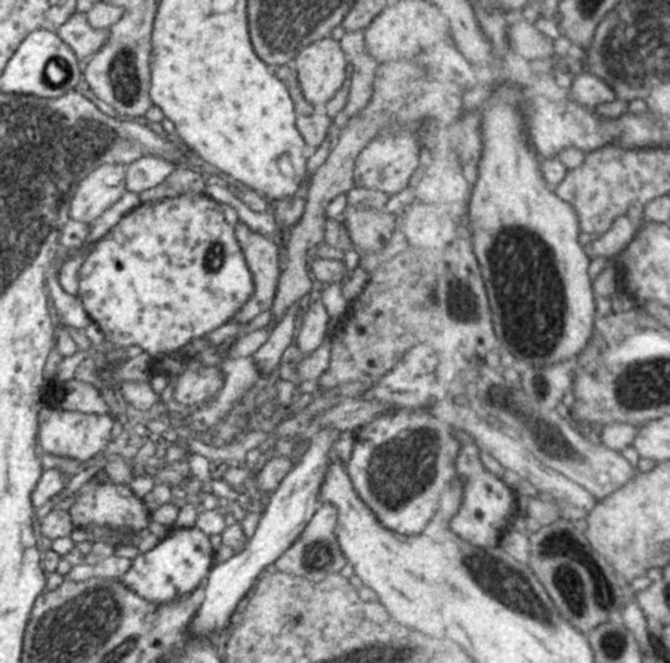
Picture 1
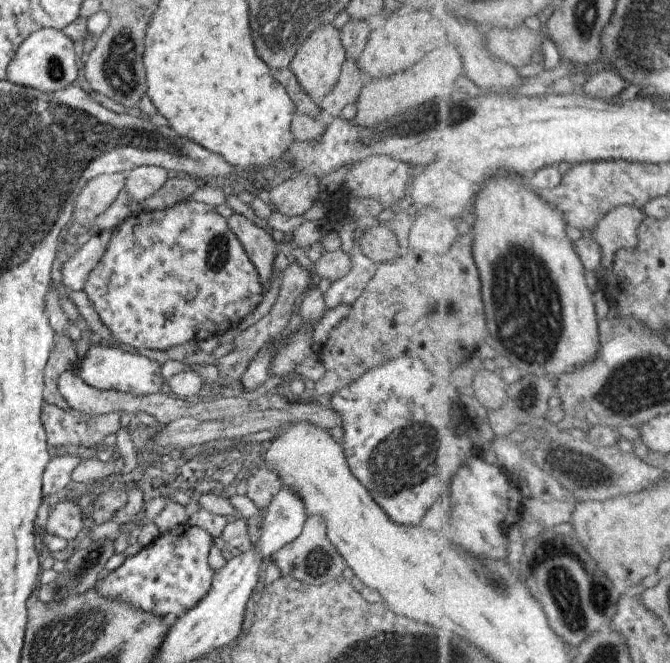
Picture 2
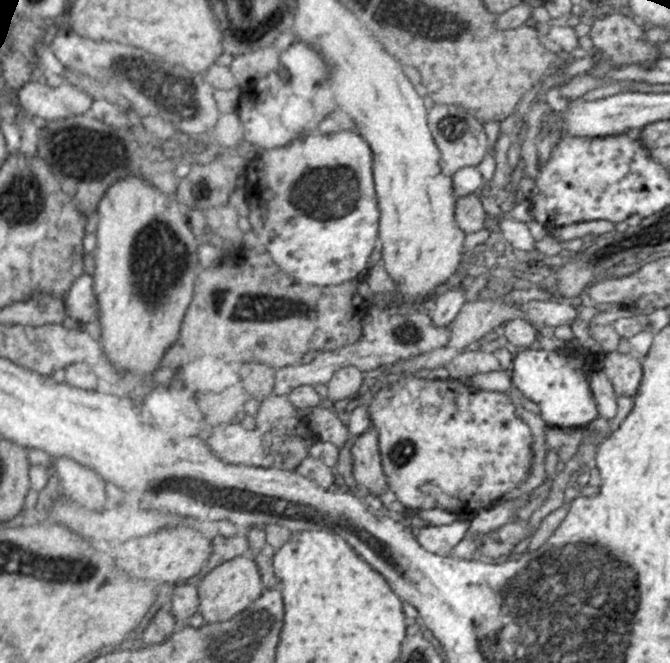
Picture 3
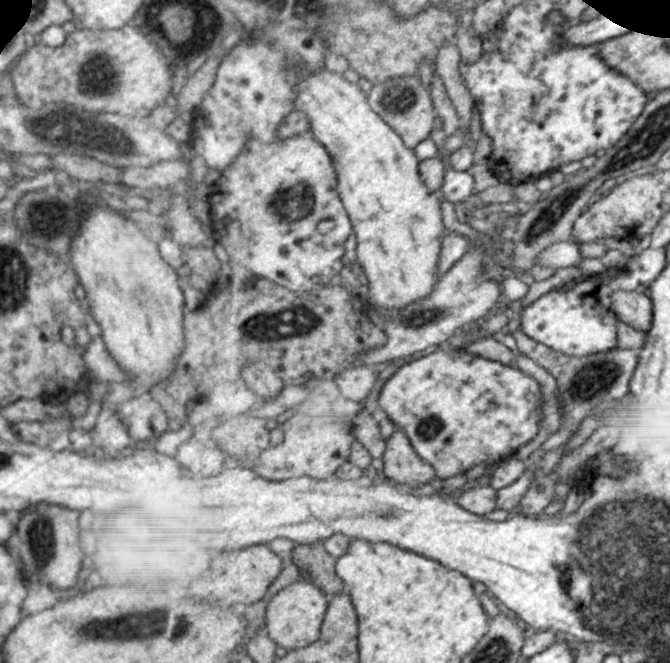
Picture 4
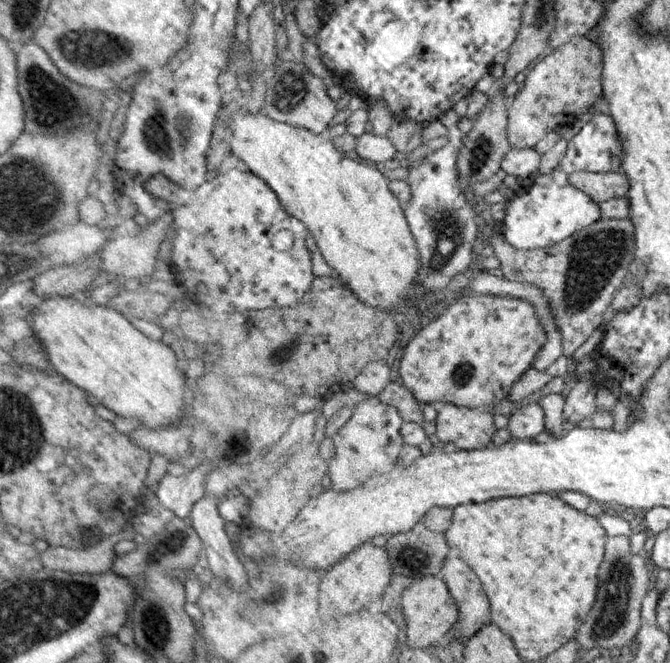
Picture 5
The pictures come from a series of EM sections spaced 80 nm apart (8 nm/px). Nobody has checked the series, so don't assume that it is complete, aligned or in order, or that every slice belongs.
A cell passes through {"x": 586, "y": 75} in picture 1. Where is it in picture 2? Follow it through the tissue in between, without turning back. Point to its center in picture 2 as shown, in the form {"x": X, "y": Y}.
{"x": 607, "y": 85}

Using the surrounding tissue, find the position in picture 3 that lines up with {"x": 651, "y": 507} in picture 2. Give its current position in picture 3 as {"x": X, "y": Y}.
{"x": 126, "y": 37}

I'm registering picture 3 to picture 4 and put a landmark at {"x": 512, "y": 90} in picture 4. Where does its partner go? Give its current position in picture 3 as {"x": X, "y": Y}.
{"x": 567, "y": 143}

